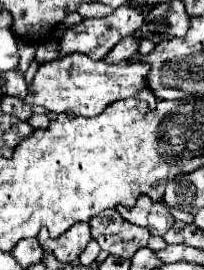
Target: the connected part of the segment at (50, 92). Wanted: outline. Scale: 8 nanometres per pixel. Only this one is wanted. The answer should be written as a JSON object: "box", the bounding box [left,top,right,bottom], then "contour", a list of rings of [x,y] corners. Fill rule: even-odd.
{"box":[25,54,157,116],"contour":[[[69,54],[61,60],[45,62],[35,74],[35,80],[31,84],[31,94],[25,98],[29,106],[37,104],[47,108],[55,114],[69,114],[69,116],[97,116],[101,114],[111,102],[121,98],[137,98],[147,102],[147,106],[153,110],[157,104],[157,96],[147,84],[149,64],[143,62],[119,62],[119,64],[107,64],[105,60],[91,60],[85,54]]]}

